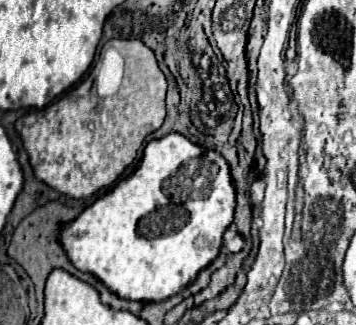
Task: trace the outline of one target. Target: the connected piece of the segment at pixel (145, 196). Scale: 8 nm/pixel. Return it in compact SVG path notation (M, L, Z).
M171 132L161 140L151 140L137 170L111 192L97 198L71 224L63 226L59 240L77 270L95 274L117 296L139 302L161 302L185 290L219 256L223 234L233 222L235 206L235 186L227 160L219 152L201 148L183 134Z

